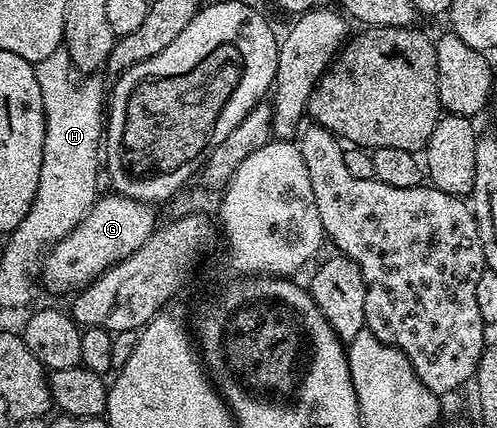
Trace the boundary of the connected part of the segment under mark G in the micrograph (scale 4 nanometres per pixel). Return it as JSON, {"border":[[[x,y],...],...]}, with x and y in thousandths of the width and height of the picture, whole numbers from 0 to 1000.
{"border":[[[229,449],[211,453],[193,460],[183,493],[169,505],[163,523],[155,523],[155,533],[147,533],[147,542],[133,547],[123,563],[111,568],[87,596],[82,605],[82,659],[85,666],[89,659],[107,685],[143,692],[157,680],[173,678],[177,664],[193,659],[203,643],[213,640],[221,621],[231,621],[243,607],[268,598],[268,589],[276,589],[276,579],[284,579],[284,570],[292,570],[292,561],[300,561],[300,551],[312,544],[316,521],[312,521],[312,500],[304,493],[310,488],[298,474],[278,472]]]}

